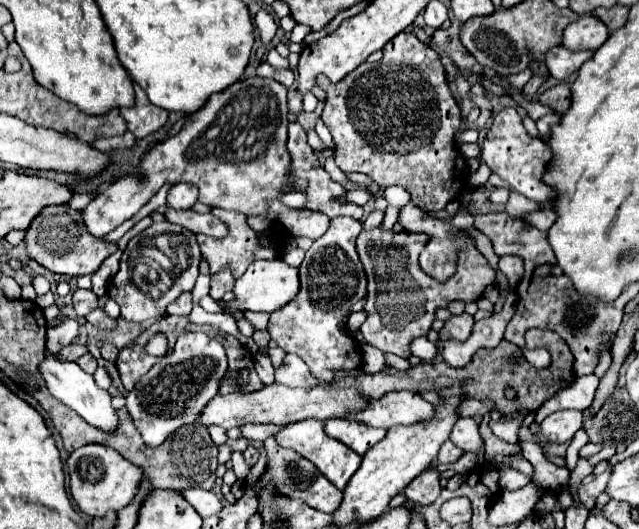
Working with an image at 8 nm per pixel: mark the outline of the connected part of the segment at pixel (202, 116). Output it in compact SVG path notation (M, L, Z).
M248 77L230 85L228 89L214 93L200 111L192 113L186 125L174 137L158 143L140 163L138 173L130 173L120 177L114 185L110 185L104 193L90 201L86 209L82 209L82 221L94 237L104 237L130 217L134 217L154 195L156 191L168 183L190 183L198 187L198 201L210 207L220 207L228 211L238 211L244 215L264 215L274 223L280 223L294 237L310 237L318 239L326 233L330 217L320 211L310 209L292 209L286 207L280 199L286 195L286 189L304 189L306 181L292 177L288 173L288 165L292 163L288 147L286 147L286 131L288 131L288 107L286 107L286 87L278 81L264 77Z

